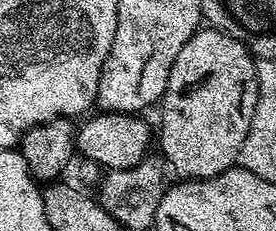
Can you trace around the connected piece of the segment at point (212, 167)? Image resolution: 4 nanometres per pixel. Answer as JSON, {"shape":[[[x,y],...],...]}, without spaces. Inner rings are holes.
{"shape":[[[210,25],[196,31],[193,37],[189,37],[181,53],[177,53],[173,69],[169,69],[169,85],[165,85],[165,93],[158,108],[157,147],[163,150],[162,158],[166,166],[170,170],[172,167],[183,181],[212,179],[236,166],[239,150],[249,133],[249,125],[257,109],[258,96],[257,60],[246,45],[240,39],[234,39]]]}

